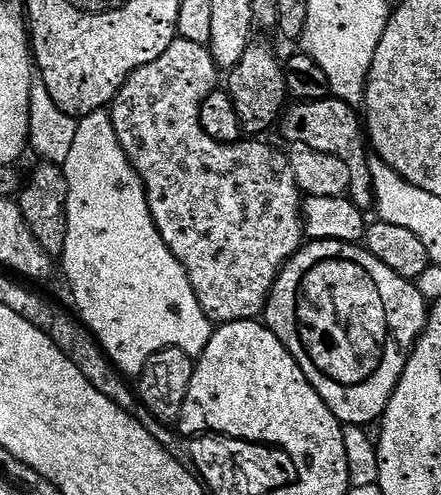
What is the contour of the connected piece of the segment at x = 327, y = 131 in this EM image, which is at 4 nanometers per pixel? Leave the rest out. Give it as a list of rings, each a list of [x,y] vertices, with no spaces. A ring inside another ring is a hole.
[[[328,97],[318,101],[296,102],[288,106],[280,118],[279,130],[291,144],[304,150],[324,151],[340,158],[349,168],[347,197],[364,211],[374,208],[375,197],[369,165],[369,145],[356,108],[340,99]],[[359,115],[359,117],[358,117]]]

